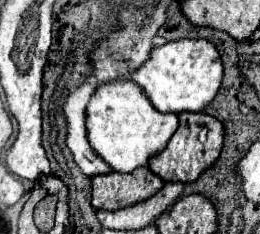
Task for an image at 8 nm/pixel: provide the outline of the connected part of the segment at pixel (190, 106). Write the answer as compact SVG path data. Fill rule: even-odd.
M173 40L163 46L155 46L143 66L129 74L153 108L159 112L201 112L219 92L223 78L223 66L217 48L209 40Z

